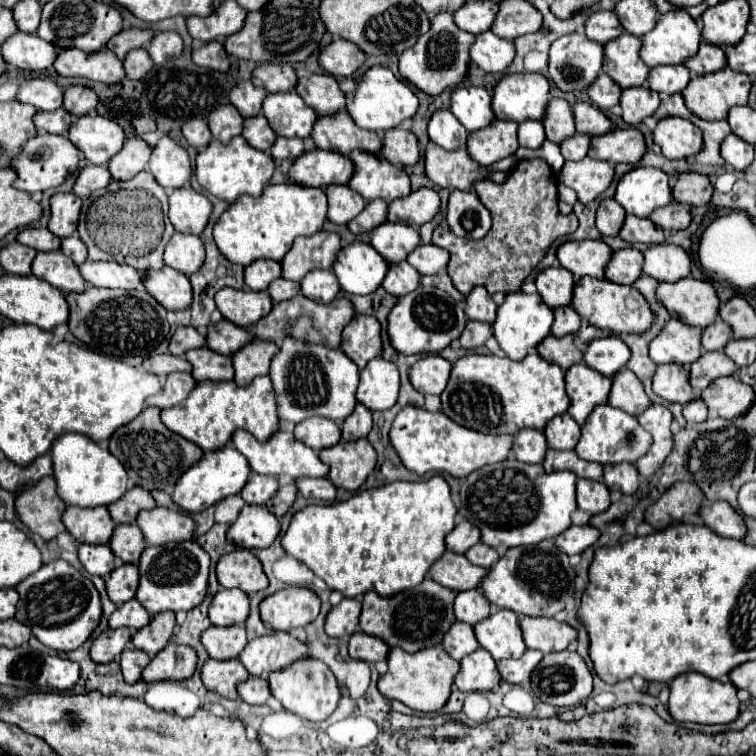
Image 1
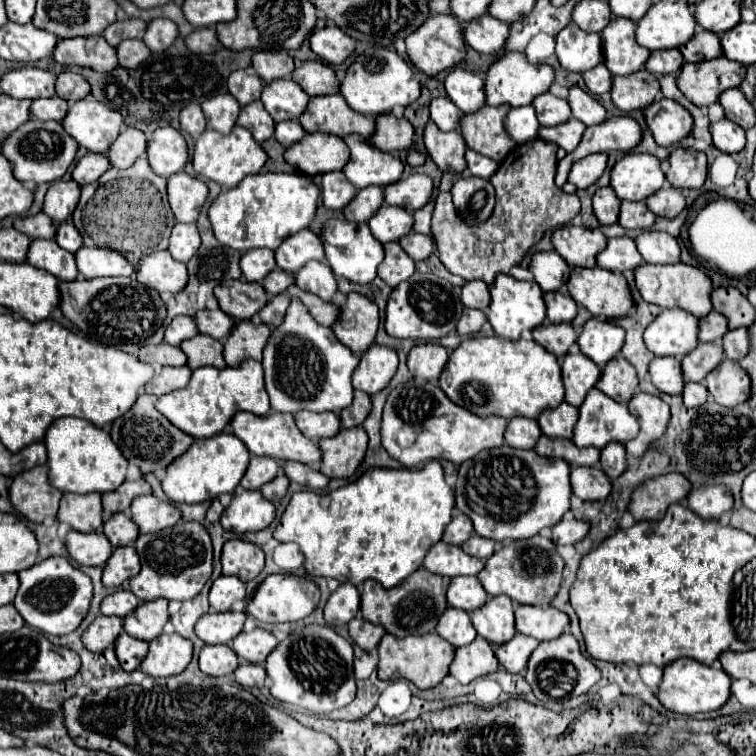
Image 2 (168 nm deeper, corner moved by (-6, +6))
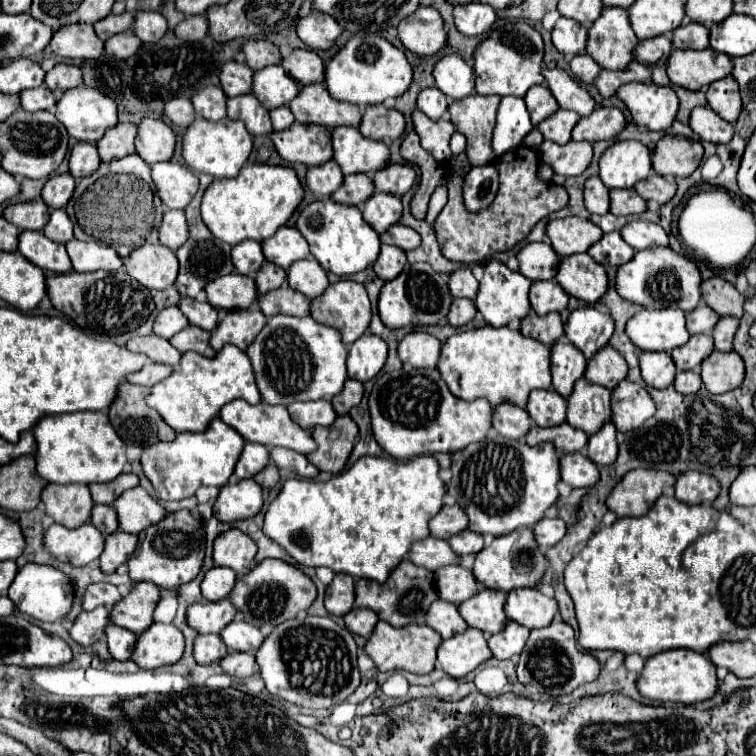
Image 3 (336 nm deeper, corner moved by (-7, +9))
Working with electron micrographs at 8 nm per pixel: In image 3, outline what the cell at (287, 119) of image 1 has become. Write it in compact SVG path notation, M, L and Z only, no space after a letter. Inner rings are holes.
M268 66L254 72L252 94L268 108L278 108L290 104L298 96L298 84L284 72L282 66Z

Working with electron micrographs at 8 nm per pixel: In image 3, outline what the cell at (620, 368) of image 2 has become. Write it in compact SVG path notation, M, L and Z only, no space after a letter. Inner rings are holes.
M604 346L592 360L588 360L588 368L584 378L592 384L600 384L608 390L614 390L628 376L628 364L620 352L612 346Z

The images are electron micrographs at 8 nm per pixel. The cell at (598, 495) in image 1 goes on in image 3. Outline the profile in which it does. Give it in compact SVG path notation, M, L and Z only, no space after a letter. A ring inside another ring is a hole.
M570 454L560 458L562 466L562 480L572 488L588 488L600 482L598 466L588 460L586 454Z

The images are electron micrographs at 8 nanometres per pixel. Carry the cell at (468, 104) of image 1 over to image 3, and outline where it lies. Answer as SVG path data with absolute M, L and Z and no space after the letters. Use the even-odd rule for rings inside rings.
M458 54L444 56L434 68L436 86L448 96L448 100L462 100L474 94L476 74Z

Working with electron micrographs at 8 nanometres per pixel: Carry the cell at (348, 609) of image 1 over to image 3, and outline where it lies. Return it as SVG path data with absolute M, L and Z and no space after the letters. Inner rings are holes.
M336 574L326 588L324 606L332 616L346 616L354 608L354 580L348 574Z

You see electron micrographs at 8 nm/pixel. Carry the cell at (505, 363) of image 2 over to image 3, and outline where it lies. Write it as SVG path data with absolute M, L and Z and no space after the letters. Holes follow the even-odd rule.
M484 326L450 336L442 346L438 370L450 392L462 400L486 398L492 406L510 402L526 408L532 390L548 390L552 386L550 358L548 346L524 336L520 330Z

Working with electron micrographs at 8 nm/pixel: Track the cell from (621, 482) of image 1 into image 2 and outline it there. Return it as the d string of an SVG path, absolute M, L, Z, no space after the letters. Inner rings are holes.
M607 443L607 447L601 449L601 469L605 461L605 475L609 479L617 479L627 469L627 455L623 443Z

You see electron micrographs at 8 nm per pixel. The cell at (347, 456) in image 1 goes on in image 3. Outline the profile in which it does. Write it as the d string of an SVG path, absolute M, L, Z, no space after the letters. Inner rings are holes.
M338 416L332 426L318 426L312 432L314 442L318 444L316 452L308 454L308 460L324 472L338 474L344 470L350 452L358 438L358 426L350 416Z

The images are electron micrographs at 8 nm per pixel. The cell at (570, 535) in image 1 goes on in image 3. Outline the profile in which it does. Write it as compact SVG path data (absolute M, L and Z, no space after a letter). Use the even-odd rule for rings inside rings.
M546 518L534 528L536 542L544 548L552 548L554 544L558 544L564 538L564 534L566 534L566 522L562 518Z

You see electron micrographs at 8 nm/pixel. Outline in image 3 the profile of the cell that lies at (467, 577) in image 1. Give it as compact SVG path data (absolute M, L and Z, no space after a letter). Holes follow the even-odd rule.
M430 536L428 540L422 540L422 542L416 542L412 546L412 552L408 554L408 558L416 564L416 566L422 566L422 568L428 568L428 570L438 570L438 568L444 568L444 566L452 566L452 564L458 564L460 562L460 556L450 548L450 544L446 540L440 540L440 538L434 538Z

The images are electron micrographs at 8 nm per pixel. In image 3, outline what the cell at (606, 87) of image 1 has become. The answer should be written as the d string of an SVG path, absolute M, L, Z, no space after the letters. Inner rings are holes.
M580 54L574 56L570 62L570 68L574 72L574 76L578 80L582 80L584 84L592 84L596 80L596 76L602 72L602 68L588 56L588 54Z

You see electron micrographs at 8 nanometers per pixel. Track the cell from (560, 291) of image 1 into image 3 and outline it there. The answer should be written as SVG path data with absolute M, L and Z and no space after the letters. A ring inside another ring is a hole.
M530 242L520 250L518 262L520 262L520 274L530 278L532 282L554 280L560 256L546 242Z

